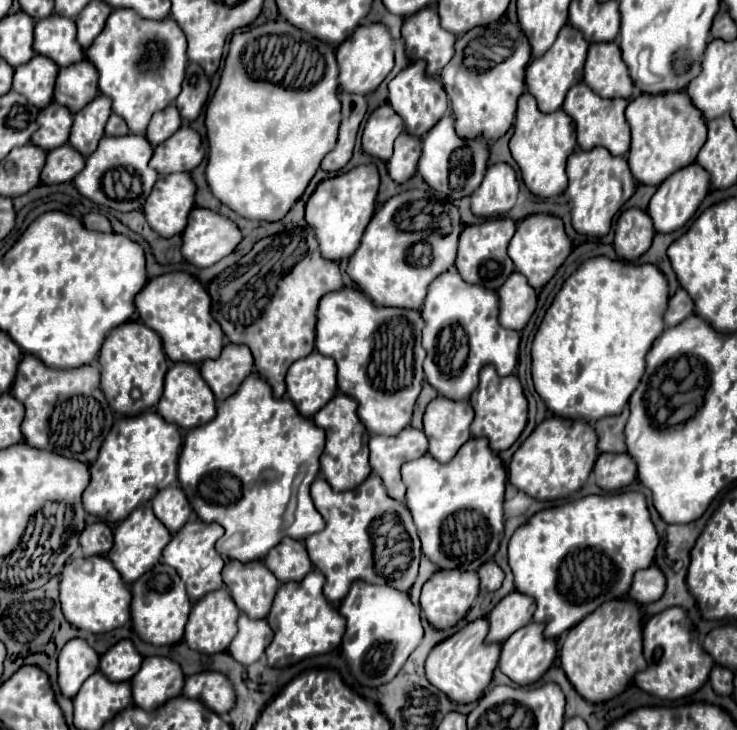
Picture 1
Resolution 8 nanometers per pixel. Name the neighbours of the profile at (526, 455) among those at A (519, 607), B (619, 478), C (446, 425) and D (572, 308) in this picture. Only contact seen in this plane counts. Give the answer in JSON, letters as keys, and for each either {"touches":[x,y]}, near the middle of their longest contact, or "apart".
{"A":"apart","B":{"touches":[595,463]},"C":"apart","D":{"touches":[571,419]}}

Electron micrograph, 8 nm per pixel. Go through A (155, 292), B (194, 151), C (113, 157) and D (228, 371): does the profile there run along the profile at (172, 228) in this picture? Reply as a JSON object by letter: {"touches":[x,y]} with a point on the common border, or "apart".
{"A":"apart","B":{"touches":[174,172]},"C":{"touches":[150,192]},"D":"apart"}

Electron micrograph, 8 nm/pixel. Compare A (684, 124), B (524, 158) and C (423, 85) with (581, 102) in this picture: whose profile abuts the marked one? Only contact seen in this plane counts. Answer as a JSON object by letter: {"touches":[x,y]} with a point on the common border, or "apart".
{"A":{"touches":[628,127]},"B":{"touches":[572,123]},"C":"apart"}

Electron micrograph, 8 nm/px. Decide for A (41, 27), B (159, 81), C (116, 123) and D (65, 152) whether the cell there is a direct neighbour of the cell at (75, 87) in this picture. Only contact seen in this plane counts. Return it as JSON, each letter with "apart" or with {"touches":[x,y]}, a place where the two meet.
{"A":{"touches":[72,63]},"B":{"touches":[96,71]},"C":"apart","D":"apart"}

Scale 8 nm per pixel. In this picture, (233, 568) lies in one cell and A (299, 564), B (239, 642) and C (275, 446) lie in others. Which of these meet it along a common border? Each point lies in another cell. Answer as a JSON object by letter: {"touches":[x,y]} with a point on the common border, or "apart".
{"A":{"touches":[271,572]},"B":{"touches":[251,617]},"C":{"touches":[243,561]}}

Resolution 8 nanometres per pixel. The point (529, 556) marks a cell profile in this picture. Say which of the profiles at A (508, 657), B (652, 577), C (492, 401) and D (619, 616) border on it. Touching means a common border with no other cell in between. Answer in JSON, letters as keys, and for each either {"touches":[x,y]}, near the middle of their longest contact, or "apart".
{"A":{"touches":[543,631]},"B":{"touches":[633,575]},"C":"apart","D":{"touches":[591,612]}}

